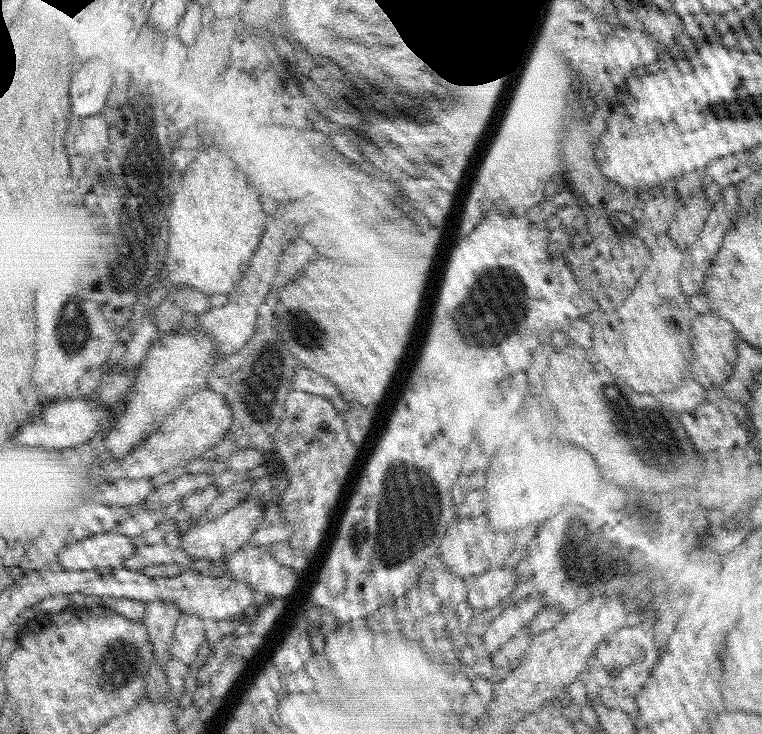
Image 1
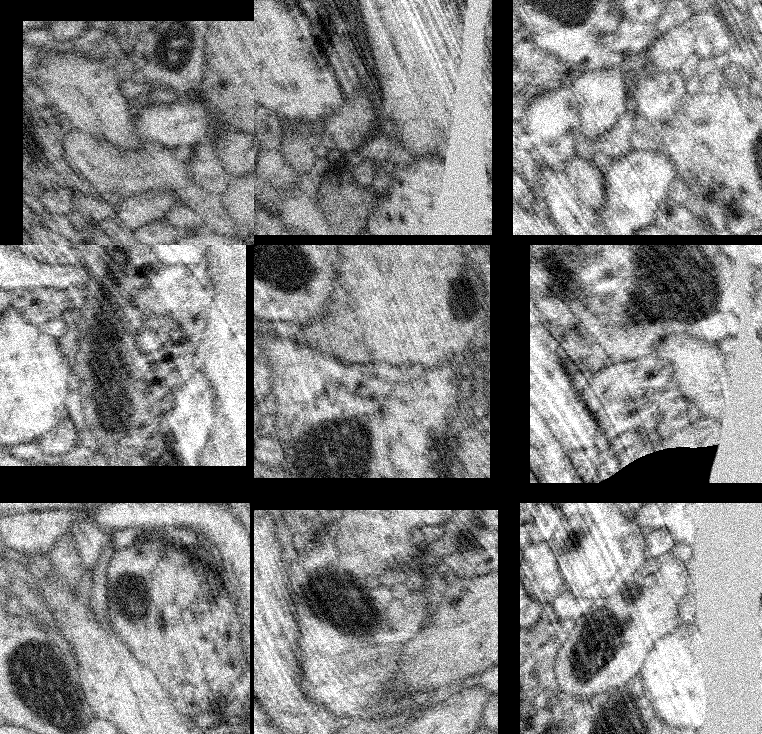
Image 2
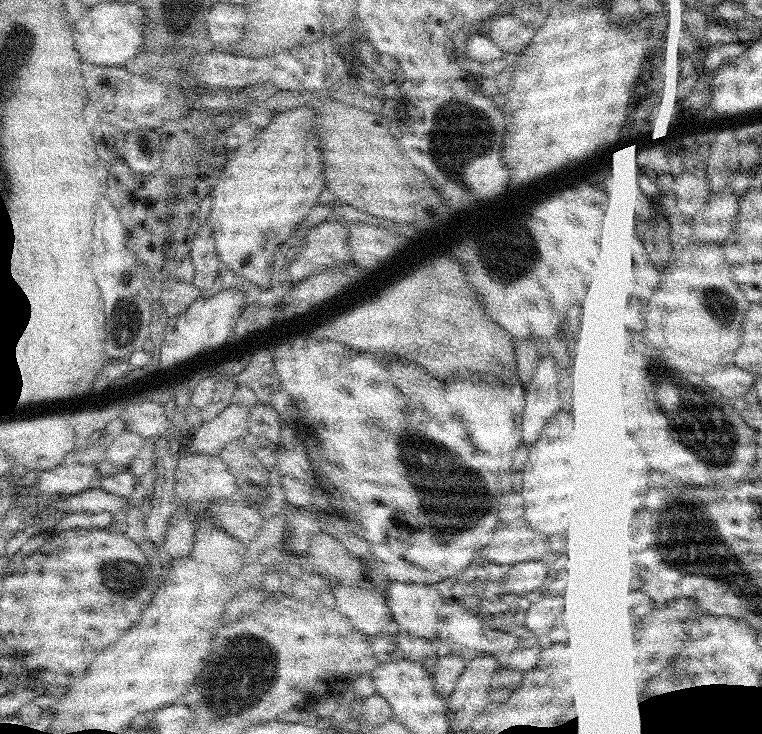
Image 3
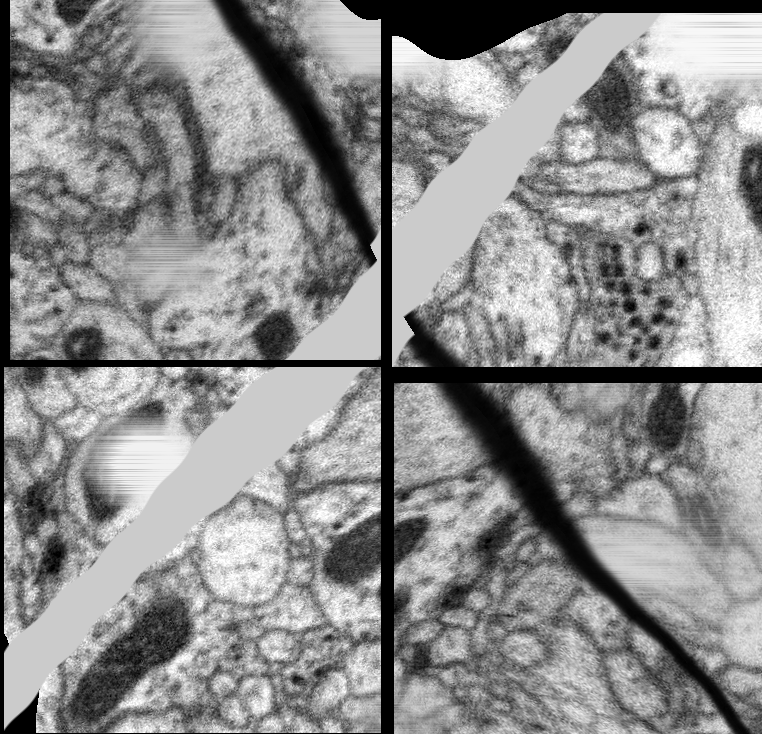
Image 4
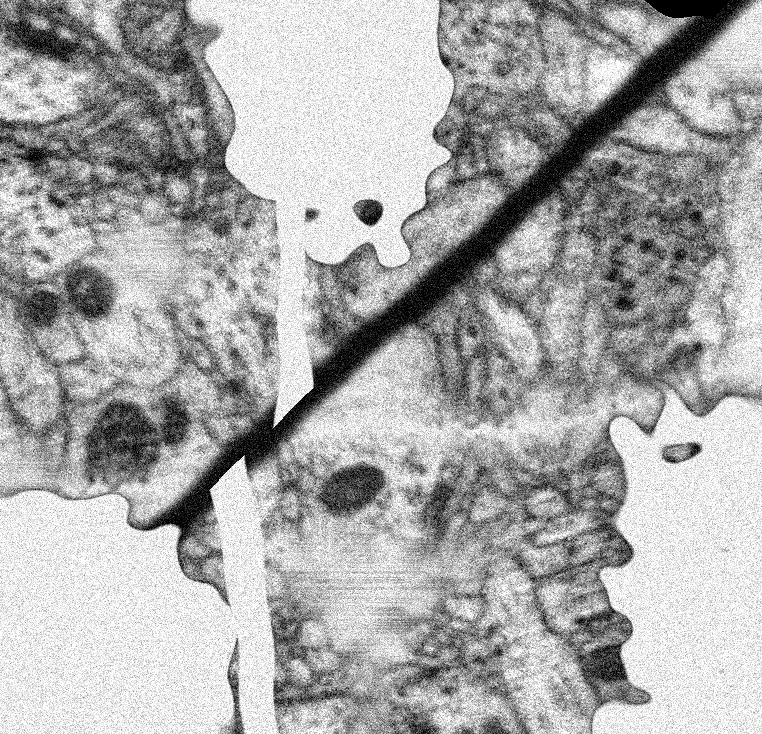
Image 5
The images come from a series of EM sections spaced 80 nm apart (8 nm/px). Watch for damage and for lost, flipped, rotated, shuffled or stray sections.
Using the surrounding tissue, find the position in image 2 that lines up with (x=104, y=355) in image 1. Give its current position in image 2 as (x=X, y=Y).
(x=146, y=72)

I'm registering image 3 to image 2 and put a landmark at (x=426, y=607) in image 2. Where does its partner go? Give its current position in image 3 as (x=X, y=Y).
(x=400, y=138)

